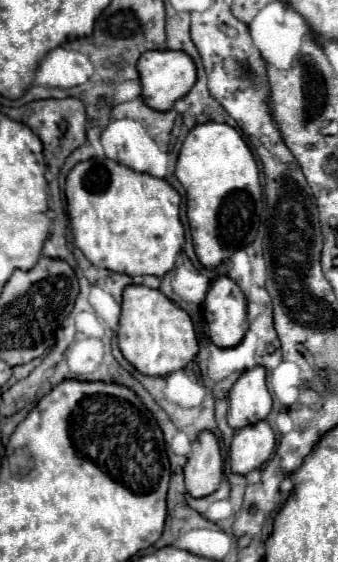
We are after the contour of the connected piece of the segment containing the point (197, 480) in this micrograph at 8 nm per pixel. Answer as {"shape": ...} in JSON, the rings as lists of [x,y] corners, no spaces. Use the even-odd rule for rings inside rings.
{"shape":[[[203,430],[193,442],[193,454],[185,464],[185,488],[193,498],[203,498],[219,488],[223,460],[217,438]]]}

